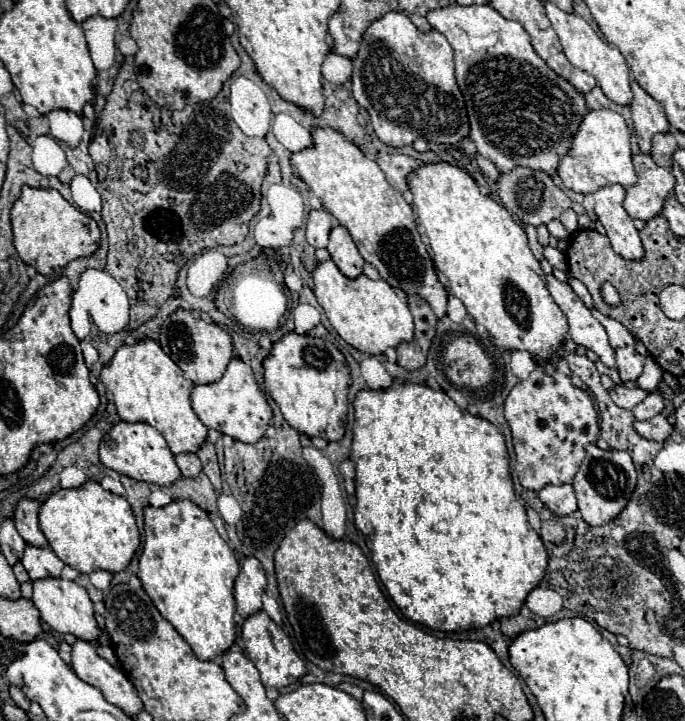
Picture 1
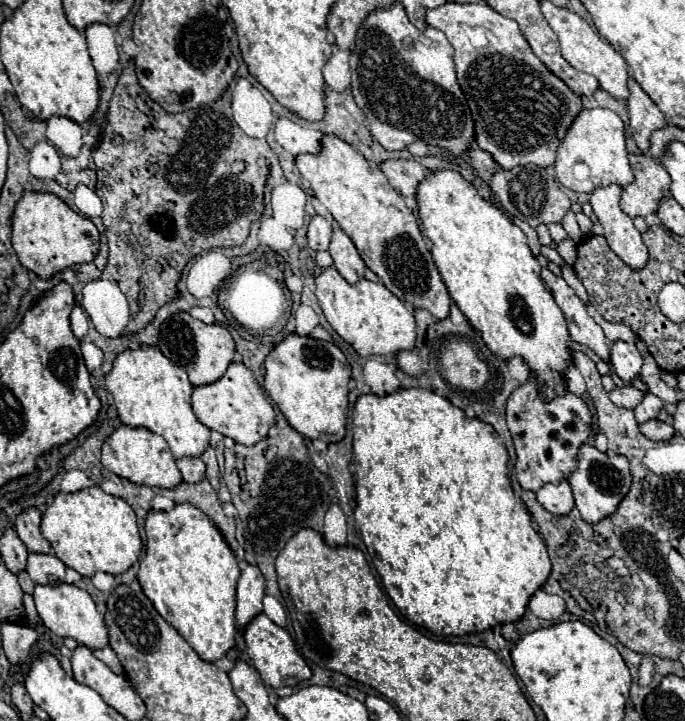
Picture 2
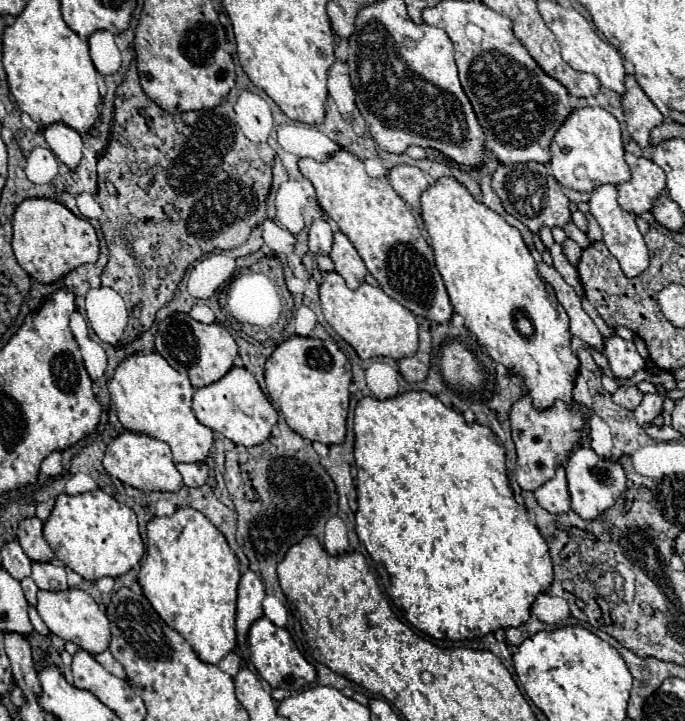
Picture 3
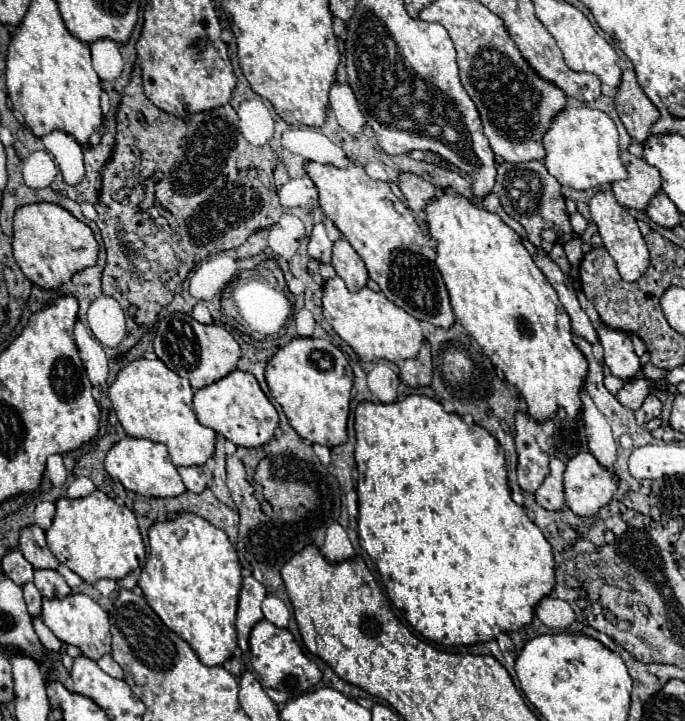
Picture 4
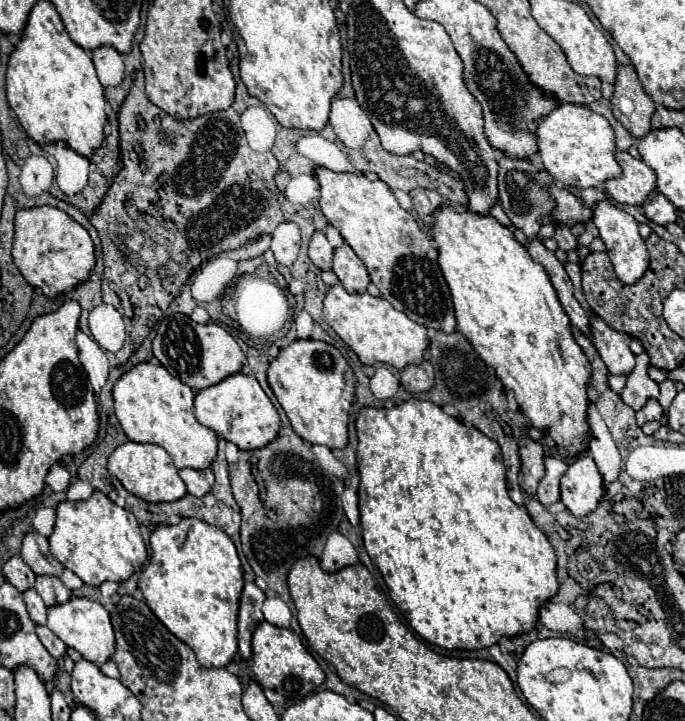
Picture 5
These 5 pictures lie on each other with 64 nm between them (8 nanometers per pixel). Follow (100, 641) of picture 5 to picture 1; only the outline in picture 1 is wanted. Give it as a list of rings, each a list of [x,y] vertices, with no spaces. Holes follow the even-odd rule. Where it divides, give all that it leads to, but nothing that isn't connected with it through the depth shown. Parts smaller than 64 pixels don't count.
[[[48,578],[48,580],[36,580],[34,582],[34,606],[40,610],[40,618],[56,632],[60,634],[74,634],[80,640],[96,644],[98,636],[102,634],[102,628],[98,626],[94,604],[88,596],[88,592],[78,586],[76,582],[64,580],[64,578]]]

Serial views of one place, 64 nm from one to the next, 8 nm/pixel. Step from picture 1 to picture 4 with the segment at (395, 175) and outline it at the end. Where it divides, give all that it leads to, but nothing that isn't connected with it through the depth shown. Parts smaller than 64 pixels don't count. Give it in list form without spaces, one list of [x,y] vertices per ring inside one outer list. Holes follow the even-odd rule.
[[[400,174],[400,190],[408,198],[408,204],[414,212],[424,212],[428,202],[438,198],[438,190],[432,184],[412,174]]]

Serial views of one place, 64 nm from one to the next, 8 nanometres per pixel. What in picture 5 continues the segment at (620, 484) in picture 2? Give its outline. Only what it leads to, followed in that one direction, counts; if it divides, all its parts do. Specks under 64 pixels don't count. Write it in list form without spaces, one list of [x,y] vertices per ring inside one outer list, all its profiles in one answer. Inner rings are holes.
[[[584,454],[576,458],[560,480],[560,500],[574,516],[590,514],[604,496],[602,476],[594,460]]]

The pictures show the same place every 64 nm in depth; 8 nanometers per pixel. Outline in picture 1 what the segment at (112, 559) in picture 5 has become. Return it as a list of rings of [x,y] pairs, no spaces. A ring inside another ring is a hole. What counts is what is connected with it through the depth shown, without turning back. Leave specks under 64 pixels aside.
[[[86,480],[80,488],[74,490],[58,490],[54,492],[40,508],[40,530],[44,532],[46,540],[50,542],[52,552],[68,566],[78,570],[80,574],[92,574],[94,570],[108,570],[108,572],[122,572],[132,562],[138,546],[140,546],[140,532],[132,514],[130,504],[112,492],[106,492],[98,482]]]

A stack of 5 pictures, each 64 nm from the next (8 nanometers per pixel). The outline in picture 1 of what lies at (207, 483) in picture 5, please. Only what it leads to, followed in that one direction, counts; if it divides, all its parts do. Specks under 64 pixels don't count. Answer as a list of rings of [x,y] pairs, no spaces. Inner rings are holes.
[[[178,454],[176,464],[186,478],[196,478],[202,472],[202,462],[196,454]]]

